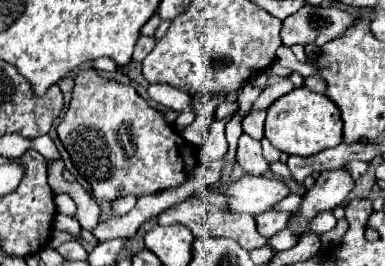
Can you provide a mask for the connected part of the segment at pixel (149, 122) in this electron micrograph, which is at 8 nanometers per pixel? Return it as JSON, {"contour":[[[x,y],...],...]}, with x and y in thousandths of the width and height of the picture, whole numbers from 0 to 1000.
{"contour":[[[239,256],[208,263],[197,278],[182,398],[156,466],[145,474],[145,496],[166,556],[177,564],[197,639],[234,684],[249,752],[301,752],[312,729],[374,737],[452,707],[483,684],[519,617],[509,594],[509,556],[494,549],[405,406],[395,406],[374,368],[364,368],[338,316],[275,301]]]}

